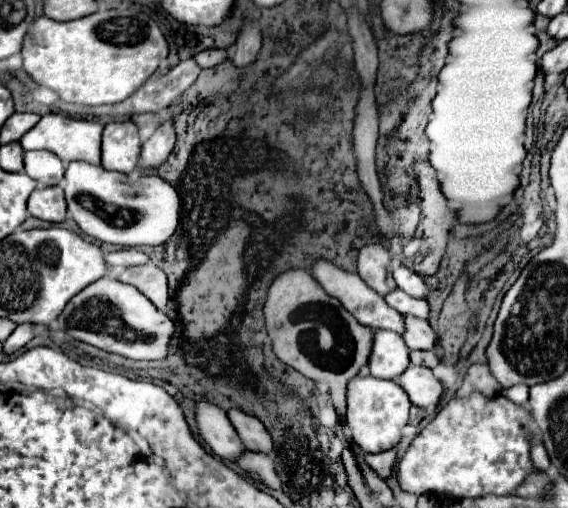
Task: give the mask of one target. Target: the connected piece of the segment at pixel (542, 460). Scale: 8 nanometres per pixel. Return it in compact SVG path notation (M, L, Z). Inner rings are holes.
M532 437L532 463L536 469L542 469L544 473L550 469L550 459L548 459L548 453L544 449L544 445Z

